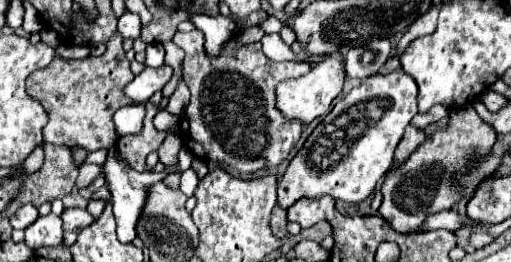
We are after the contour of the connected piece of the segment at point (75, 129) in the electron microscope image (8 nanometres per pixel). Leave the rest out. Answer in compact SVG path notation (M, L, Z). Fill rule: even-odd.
M115 32L107 42L103 56L87 56L83 60L55 58L47 68L35 70L27 78L27 94L33 96L49 114L49 122L43 128L45 142L79 146L87 152L115 146L113 114L119 108L133 104L133 100L127 100L125 96L125 86L133 80L133 72L121 42L123 36Z

